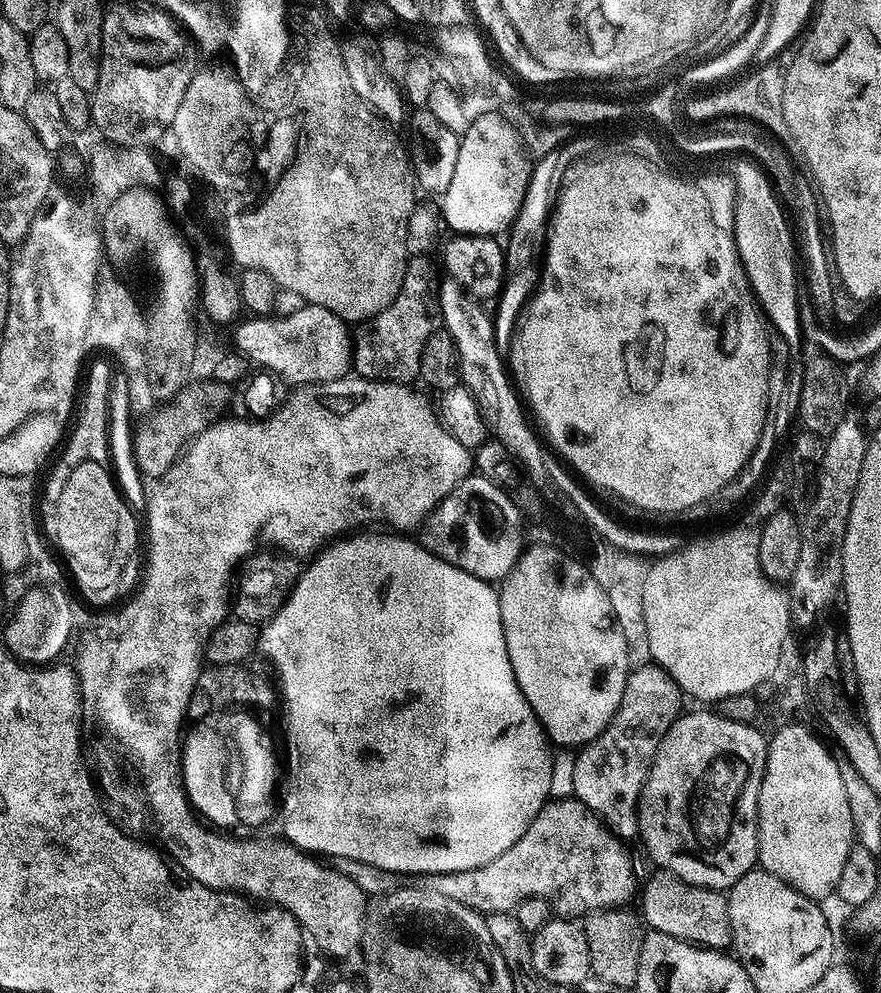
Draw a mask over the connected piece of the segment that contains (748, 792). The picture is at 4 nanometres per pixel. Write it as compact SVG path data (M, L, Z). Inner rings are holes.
M719 711L712 712L688 712L677 716L676 721L666 730L662 742L652 759L652 765L648 771L648 777L644 783L644 789L640 795L640 806L638 809L638 819L640 821L639 839L644 839L644 848L648 851L650 859L656 863L657 869L674 874L682 882L693 884L699 888L714 888L717 890L727 890L738 882L758 864L758 838L756 837L756 815L758 814L758 794L762 786L762 778L766 770L766 758L768 757L768 740L766 736L756 729L752 724L743 724L737 720L730 720L720 715Z

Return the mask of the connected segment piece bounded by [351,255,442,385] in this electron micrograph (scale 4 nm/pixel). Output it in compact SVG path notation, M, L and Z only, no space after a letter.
M427 255L412 256L406 266L406 274L402 278L402 290L398 290L398 298L386 306L372 320L363 321L359 325L360 333L355 333L352 342L352 363L357 377L366 380L385 380L391 384L411 385L420 374L422 346L426 338L430 338L441 327L440 318L440 286L441 277L436 277L436 268L428 261Z

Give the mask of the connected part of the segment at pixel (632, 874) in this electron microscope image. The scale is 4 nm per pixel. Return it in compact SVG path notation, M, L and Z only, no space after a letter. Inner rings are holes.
M552 798L545 804L544 809L534 818L534 822L530 822L530 826L526 826L526 834L522 834L522 838L518 838L518 842L514 842L514 846L510 846L510 850L505 850L503 854L498 854L498 858L486 862L486 866L474 866L474 870L454 870L453 872L443 872L442 874L426 874L425 876L415 877L414 884L417 888L425 888L434 894L443 894L445 898L451 898L453 902L462 902L462 906L466 906L470 910L481 914L489 912L512 912L526 898L542 898L546 902L550 902L553 913L560 918L582 918L589 914L601 913L605 910L623 909L628 903L635 901L638 896L638 880L636 884L636 868L632 865L632 856L628 853L629 845L620 837L616 836L604 824L600 817L591 812L580 800L575 798Z

